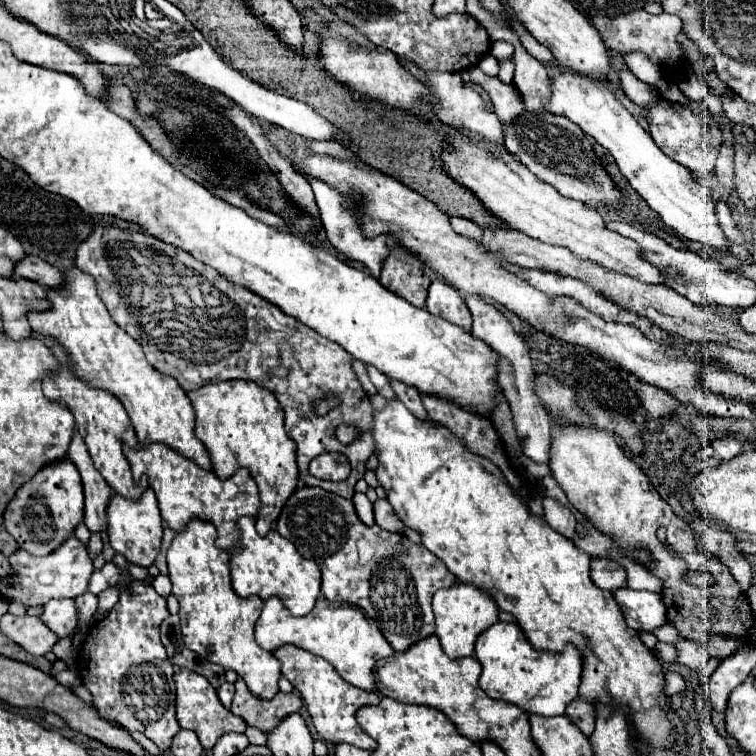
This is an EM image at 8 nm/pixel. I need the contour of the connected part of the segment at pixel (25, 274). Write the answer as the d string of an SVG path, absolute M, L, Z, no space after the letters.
M25 255L23 261L17 263L15 267L15 277L19 279L29 279L29 281L37 281L41 283L45 289L51 289L51 287L61 287L63 285L63 275L57 267L45 263L43 259L39 257L33 257L33 255Z

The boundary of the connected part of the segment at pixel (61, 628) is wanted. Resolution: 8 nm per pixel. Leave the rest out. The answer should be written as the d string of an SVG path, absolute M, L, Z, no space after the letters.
M51 599L45 605L41 621L59 637L69 637L77 629L77 607L73 599Z

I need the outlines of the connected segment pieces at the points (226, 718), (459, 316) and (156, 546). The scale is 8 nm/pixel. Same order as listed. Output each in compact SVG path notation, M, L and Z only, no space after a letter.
M177 669L175 685L177 685L177 721L183 729L191 729L197 733L203 749L213 749L217 739L225 733L231 733L231 731L245 733L247 723L231 715L231 711L221 705L221 701L217 699L217 691L209 685L209 681L203 675L197 675L187 669Z
M433 281L427 295L427 311L431 315L443 317L453 325L463 327L465 331L471 329L471 313L467 311L467 303L463 303L461 295L455 287L443 281Z
M147 489L139 501L129 501L129 499L113 493L111 501L109 501L107 517L109 517L107 533L109 533L109 541L111 541L111 547L115 549L115 553L123 555L133 565L151 567L161 551L161 539L163 539L163 519L159 515L159 507L157 507L153 489Z

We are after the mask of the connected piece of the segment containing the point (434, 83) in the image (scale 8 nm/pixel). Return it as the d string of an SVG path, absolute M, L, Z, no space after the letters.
M429 71L425 73L427 81L431 83L431 95L437 99L435 111L439 115L439 119L447 125L453 125L457 129L467 129L471 133L477 133L481 137L485 137L487 141L495 141L495 143L503 143L503 125L497 119L497 115L493 111L485 109L485 101L481 99L481 95L477 95L473 89L465 87L463 79L459 73L449 73L449 71Z

